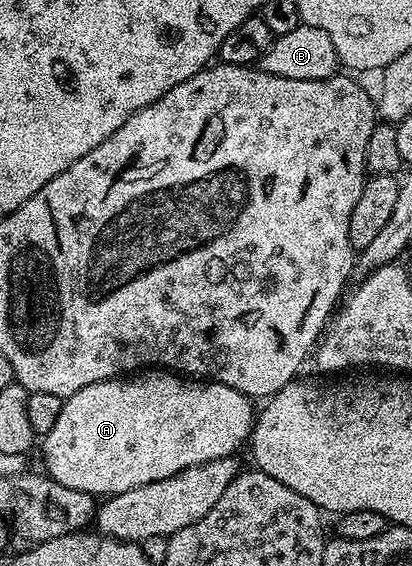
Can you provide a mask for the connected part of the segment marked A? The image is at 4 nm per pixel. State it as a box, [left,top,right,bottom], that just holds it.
[42,368,257,496]

